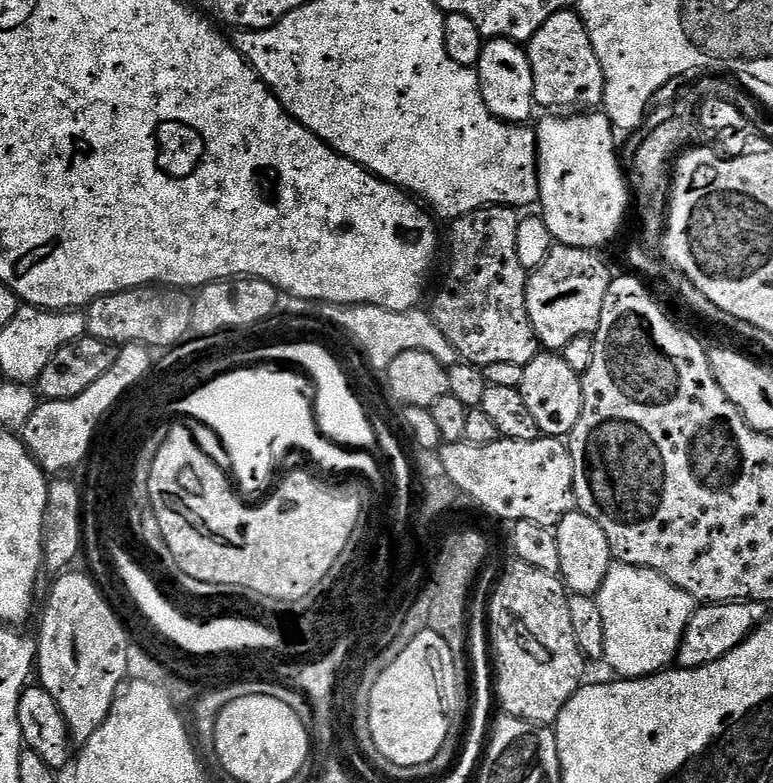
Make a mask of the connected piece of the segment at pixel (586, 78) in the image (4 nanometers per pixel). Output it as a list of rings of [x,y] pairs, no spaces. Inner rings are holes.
[[[579,11],[554,14],[542,22],[542,30],[526,45],[534,74],[534,98],[544,110],[596,110],[604,103],[604,75],[594,54],[590,34]]]

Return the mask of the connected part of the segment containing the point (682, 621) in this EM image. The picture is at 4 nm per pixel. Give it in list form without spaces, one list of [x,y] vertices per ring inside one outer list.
[[[619,562],[613,563],[594,599],[598,610],[602,610],[602,634],[606,634],[603,663],[609,664],[616,671],[613,673],[617,677],[629,680],[663,672],[675,661],[676,651],[680,649],[682,642],[682,634],[698,607],[697,601],[693,600],[690,594],[686,594],[686,590],[674,586],[662,574],[649,568]]]

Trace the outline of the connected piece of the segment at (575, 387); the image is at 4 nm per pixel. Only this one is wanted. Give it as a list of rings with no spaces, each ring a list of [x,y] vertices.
[[[541,351],[524,367],[519,390],[522,398],[526,398],[526,406],[534,413],[534,422],[538,422],[543,435],[567,438],[574,426],[578,426],[578,418],[582,418],[584,381],[581,373],[570,368],[563,355]]]

